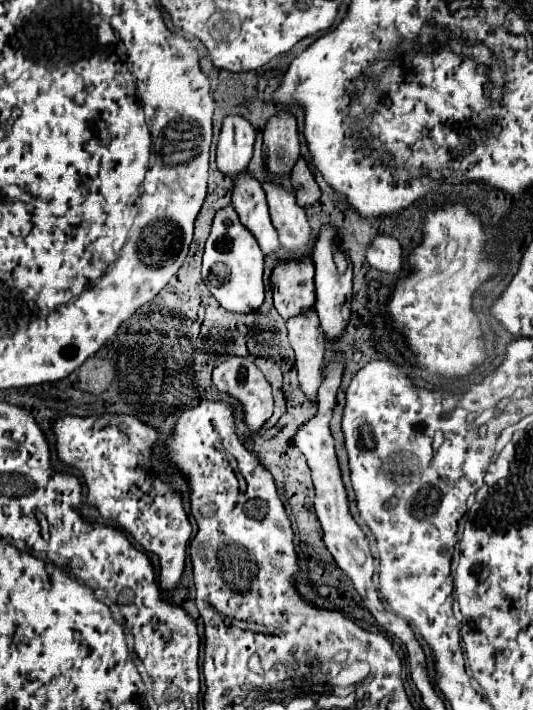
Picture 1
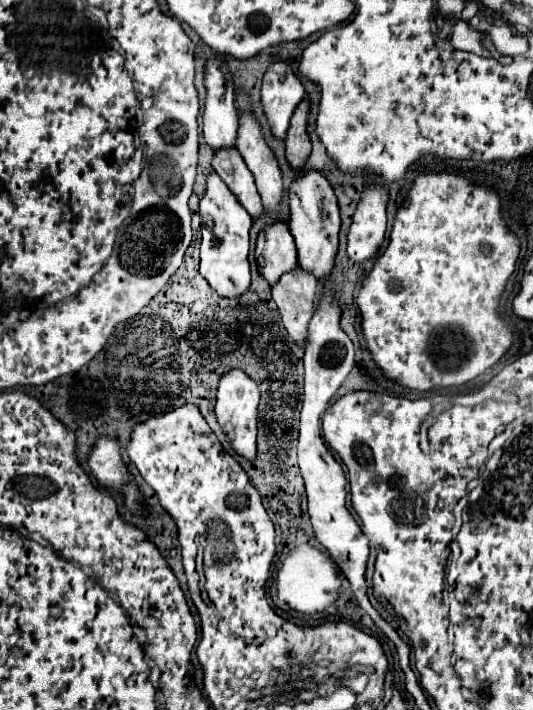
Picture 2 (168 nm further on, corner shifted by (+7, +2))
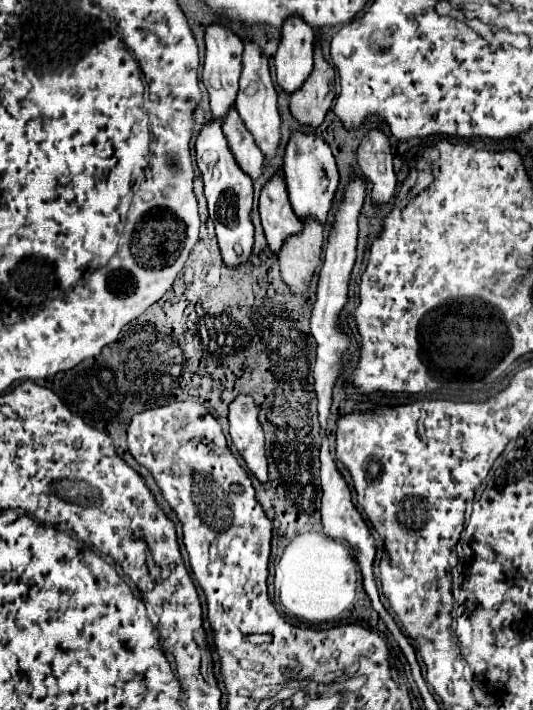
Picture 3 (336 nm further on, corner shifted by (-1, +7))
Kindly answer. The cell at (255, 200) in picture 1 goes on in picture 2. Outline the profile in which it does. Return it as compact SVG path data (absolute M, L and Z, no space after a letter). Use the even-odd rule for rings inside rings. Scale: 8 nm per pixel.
M224 148L214 150L212 168L216 174L226 182L226 186L232 190L232 194L240 200L240 204L248 210L252 218L258 218L262 214L262 202L260 194L256 190L252 172L248 170L246 162L242 160L240 152L236 148Z

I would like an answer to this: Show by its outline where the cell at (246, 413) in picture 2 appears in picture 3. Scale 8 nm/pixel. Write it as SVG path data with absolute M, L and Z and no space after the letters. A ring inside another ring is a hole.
M238 395L230 403L230 437L238 453L244 457L248 469L258 481L268 479L264 431L258 421L258 407L250 395Z

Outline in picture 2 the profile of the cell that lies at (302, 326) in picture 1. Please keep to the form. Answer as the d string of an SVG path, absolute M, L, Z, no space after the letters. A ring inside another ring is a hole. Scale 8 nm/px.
M300 266L280 276L276 286L272 288L272 298L278 306L282 322L298 346L304 346L306 342L308 320L314 314L316 288L318 280Z

